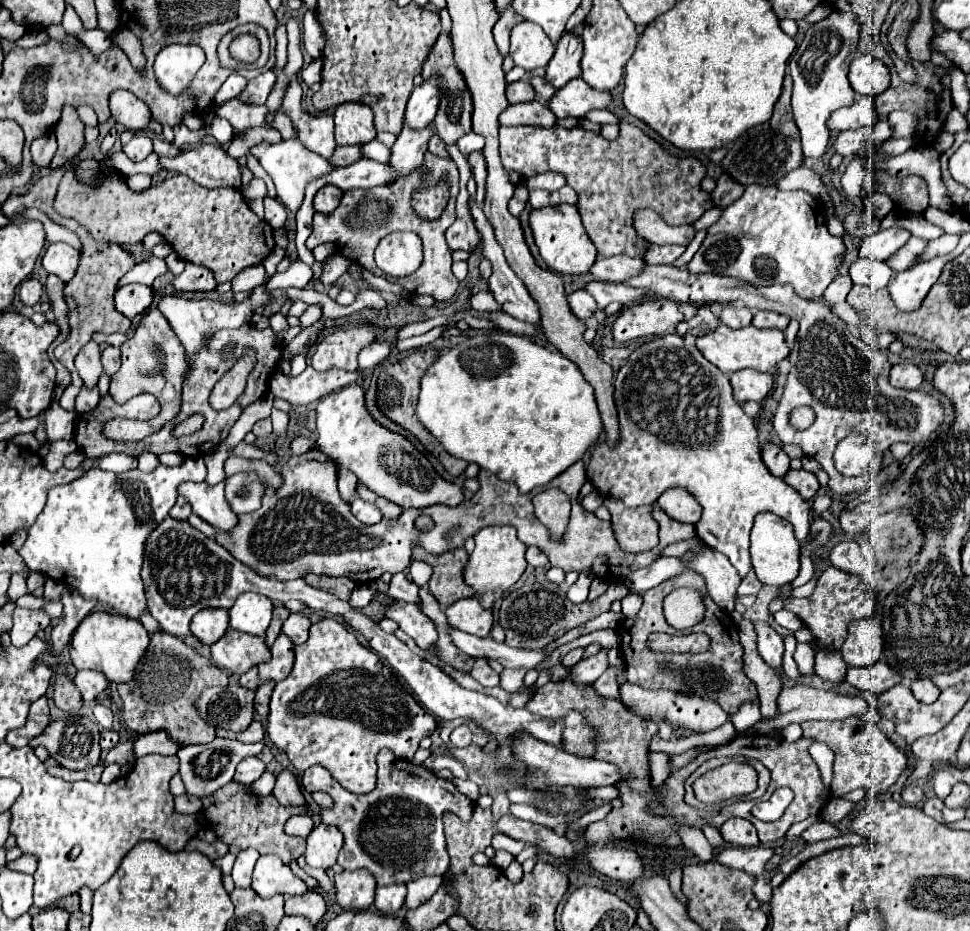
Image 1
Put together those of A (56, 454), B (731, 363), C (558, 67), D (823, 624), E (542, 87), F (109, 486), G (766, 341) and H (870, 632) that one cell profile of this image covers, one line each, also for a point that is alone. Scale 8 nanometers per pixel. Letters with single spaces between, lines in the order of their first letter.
A
B G
C
D
E
F
H

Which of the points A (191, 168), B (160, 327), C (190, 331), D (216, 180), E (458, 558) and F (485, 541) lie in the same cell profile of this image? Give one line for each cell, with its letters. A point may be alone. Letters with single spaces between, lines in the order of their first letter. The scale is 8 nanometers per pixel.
A D
B
C
E
F

